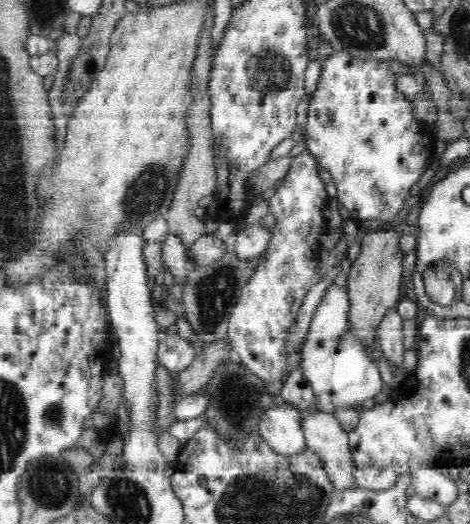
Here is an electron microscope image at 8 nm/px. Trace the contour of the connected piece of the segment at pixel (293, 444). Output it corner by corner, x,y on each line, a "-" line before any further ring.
273,404
264,409
258,421
258,431
273,451
281,455
295,455
305,451
308,444
301,420
297,407

